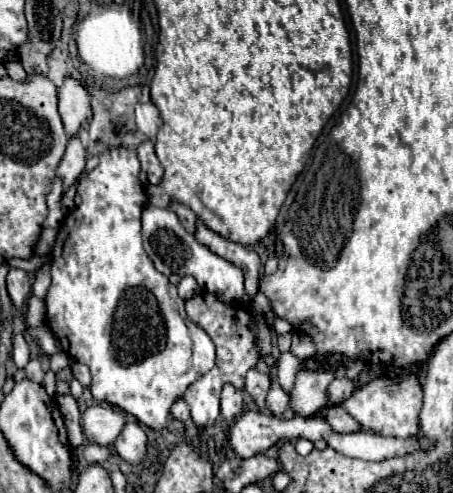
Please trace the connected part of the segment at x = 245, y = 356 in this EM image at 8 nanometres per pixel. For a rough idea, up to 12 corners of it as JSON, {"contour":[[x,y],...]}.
{"contour":[[197,294],[187,318],[213,338],[215,366],[183,400],[213,426],[225,384],[245,386],[257,366],[253,314]]}

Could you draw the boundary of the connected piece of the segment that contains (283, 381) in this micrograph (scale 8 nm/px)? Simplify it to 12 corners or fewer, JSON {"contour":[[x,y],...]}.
{"contour":[[289,351],[279,356],[275,368],[281,388],[291,396],[295,374],[304,362]]}

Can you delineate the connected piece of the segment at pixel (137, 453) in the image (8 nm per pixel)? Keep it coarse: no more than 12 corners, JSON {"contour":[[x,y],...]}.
{"contour":[[129,422],[115,440],[117,454],[129,464],[147,458],[147,436]]}

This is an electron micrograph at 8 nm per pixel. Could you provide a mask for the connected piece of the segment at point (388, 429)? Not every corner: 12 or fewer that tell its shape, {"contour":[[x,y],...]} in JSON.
{"contour":[[395,372],[347,398],[365,430],[407,438],[419,432],[421,384]]}

